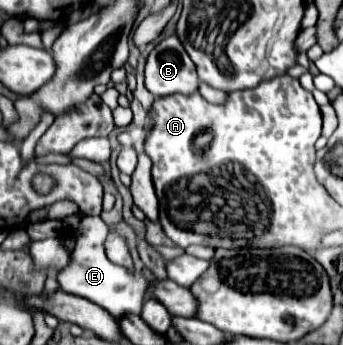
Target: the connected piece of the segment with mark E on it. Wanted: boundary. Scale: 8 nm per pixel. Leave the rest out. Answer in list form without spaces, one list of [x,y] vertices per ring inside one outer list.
[[[86,216],[80,222],[78,242],[74,252],[70,254],[70,266],[66,270],[58,270],[56,280],[64,292],[70,292],[74,296],[88,298],[90,302],[102,306],[106,312],[110,312],[114,318],[124,316],[126,312],[140,314],[144,292],[146,292],[146,280],[136,278],[134,272],[124,270],[122,266],[114,266],[104,252],[104,240],[108,234],[108,226],[100,216]]]

